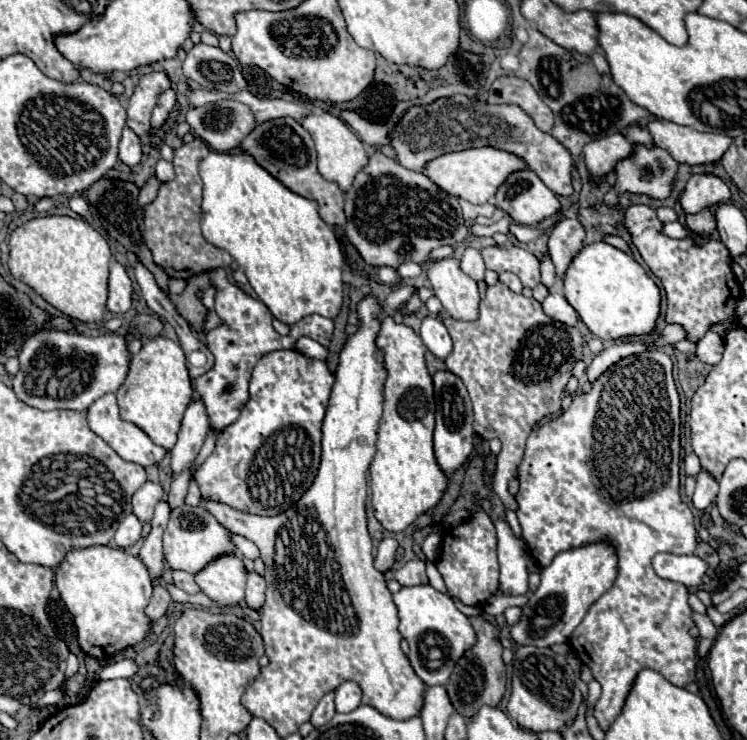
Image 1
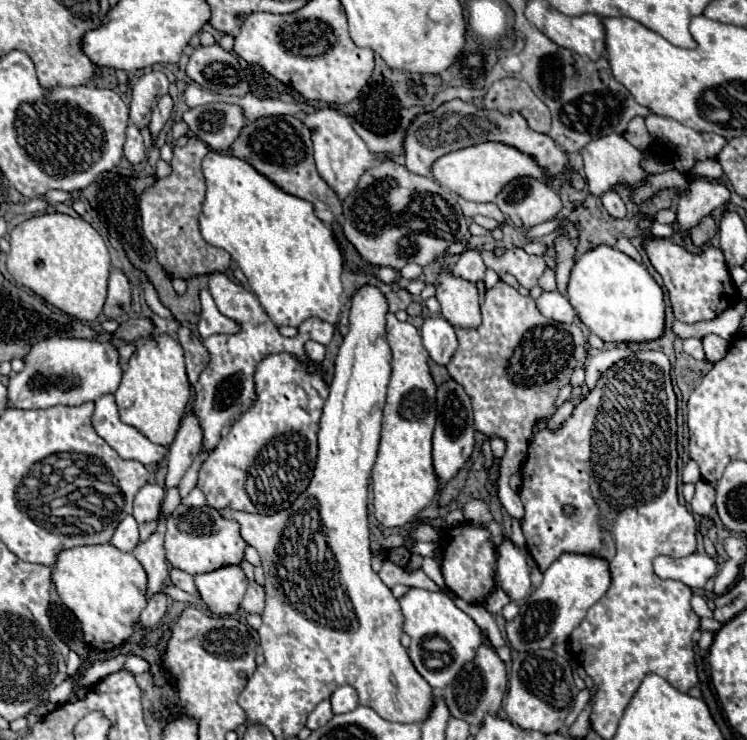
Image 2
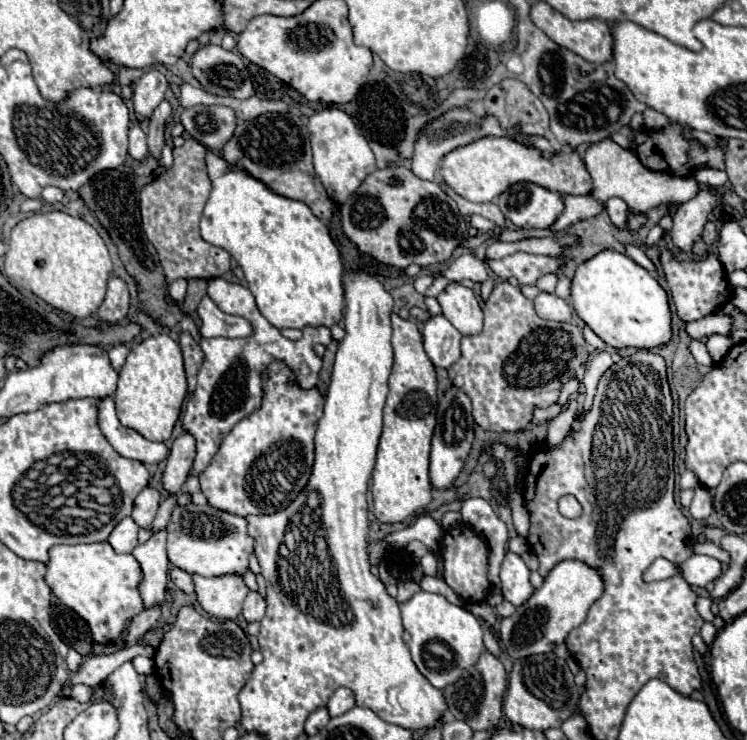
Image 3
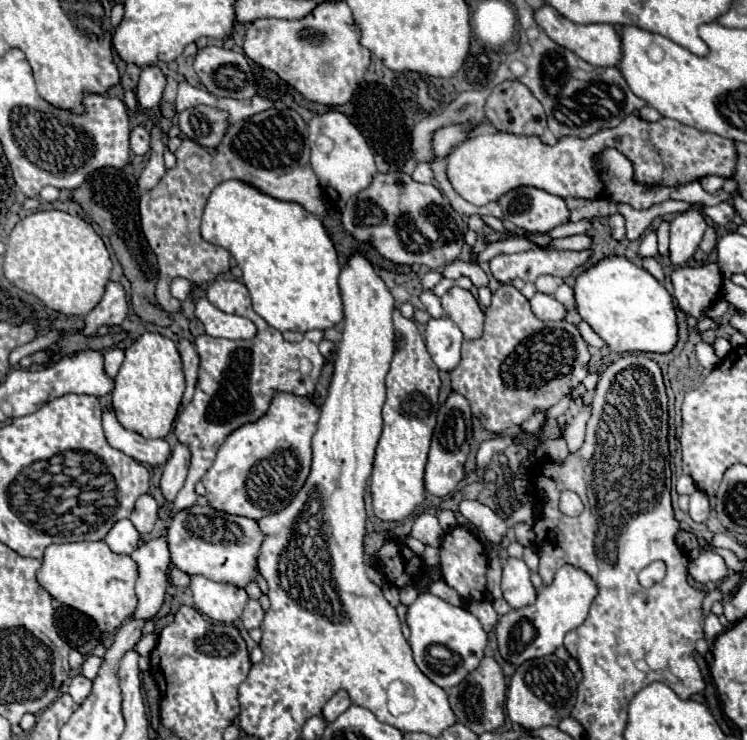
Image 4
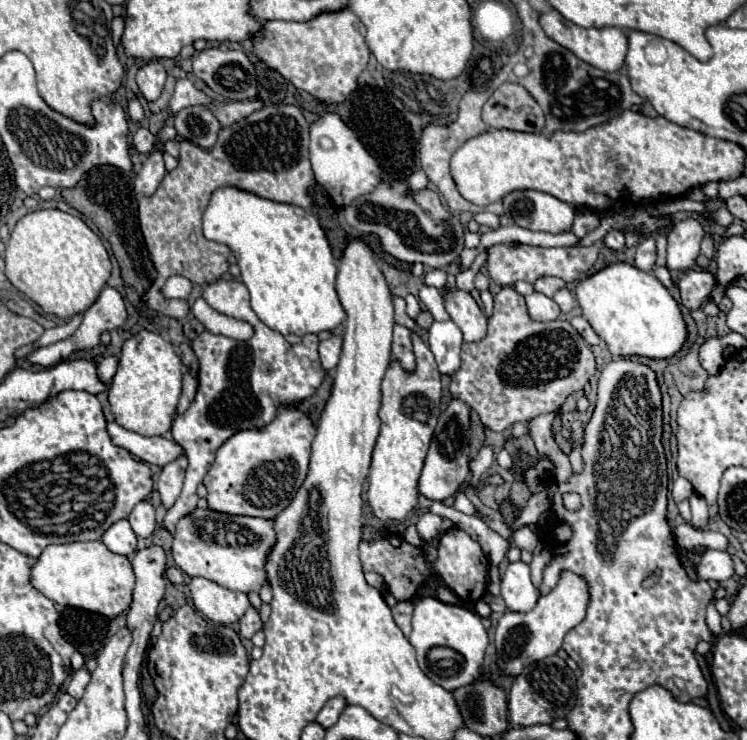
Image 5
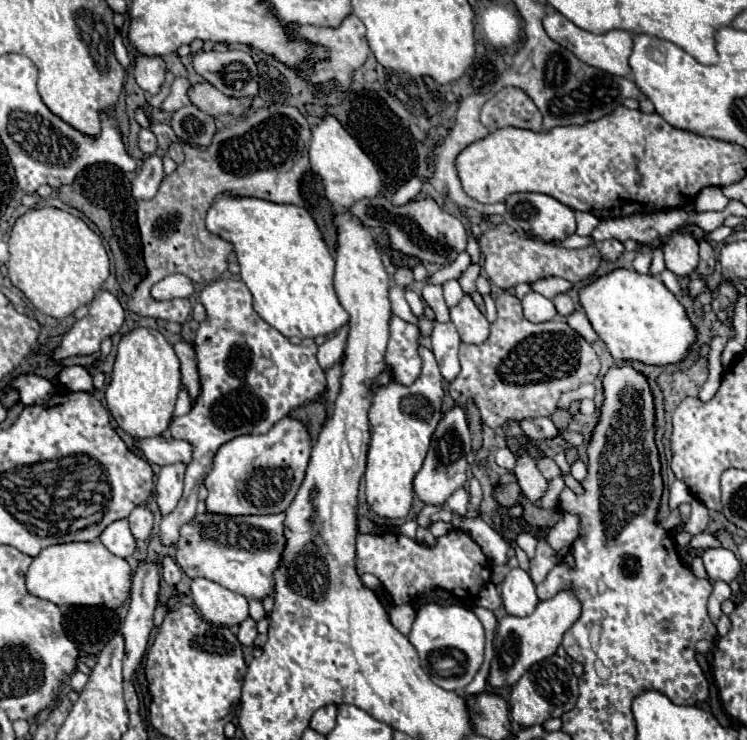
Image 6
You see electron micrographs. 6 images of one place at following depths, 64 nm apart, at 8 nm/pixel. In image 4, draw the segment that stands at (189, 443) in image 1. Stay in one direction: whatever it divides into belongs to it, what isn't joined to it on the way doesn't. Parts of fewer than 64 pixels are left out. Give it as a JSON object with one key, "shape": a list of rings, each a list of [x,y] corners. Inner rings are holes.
{"shape":[[[176,442],[172,448],[172,456],[164,466],[162,480],[160,480],[162,494],[168,502],[172,502],[176,498],[178,490],[182,488],[186,474],[188,474],[188,466],[190,466],[190,450],[186,448],[186,444]]]}

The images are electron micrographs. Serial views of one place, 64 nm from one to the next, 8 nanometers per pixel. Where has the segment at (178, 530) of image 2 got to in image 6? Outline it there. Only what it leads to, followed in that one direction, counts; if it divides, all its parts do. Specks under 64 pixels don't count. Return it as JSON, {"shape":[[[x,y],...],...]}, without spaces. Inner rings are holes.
{"shape":[[[196,514],[180,528],[176,544],[176,562],[190,578],[208,578],[232,592],[262,600],[274,590],[274,570],[278,568],[284,550],[282,534],[284,514],[272,516],[224,516],[224,514]]]}

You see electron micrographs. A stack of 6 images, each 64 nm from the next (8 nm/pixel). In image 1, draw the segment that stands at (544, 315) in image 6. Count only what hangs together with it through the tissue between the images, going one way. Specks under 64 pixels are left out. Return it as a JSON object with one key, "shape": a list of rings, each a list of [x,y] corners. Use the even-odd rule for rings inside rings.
{"shape":[[[550,292],[548,298],[542,302],[542,308],[544,308],[544,312],[546,312],[550,318],[554,318],[554,320],[558,320],[558,322],[562,322],[562,324],[576,326],[576,322],[578,322],[576,310],[574,310],[574,308],[566,302],[566,298],[564,298],[562,294],[558,294],[558,292]]]}

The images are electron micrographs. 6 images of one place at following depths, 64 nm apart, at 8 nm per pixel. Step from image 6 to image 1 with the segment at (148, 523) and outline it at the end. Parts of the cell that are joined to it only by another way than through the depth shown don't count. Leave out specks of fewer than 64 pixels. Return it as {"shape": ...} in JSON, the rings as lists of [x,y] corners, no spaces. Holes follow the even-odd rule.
{"shape":[[[144,482],[132,496],[132,506],[134,506],[134,514],[138,516],[138,520],[142,522],[150,522],[152,514],[154,514],[154,506],[158,500],[162,500],[162,486],[156,482]]]}

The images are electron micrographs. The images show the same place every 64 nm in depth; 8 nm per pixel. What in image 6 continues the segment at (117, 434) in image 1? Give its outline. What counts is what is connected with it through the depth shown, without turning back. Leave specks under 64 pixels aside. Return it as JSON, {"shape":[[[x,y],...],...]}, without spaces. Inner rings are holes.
{"shape":[[[156,436],[156,438],[134,438],[132,444],[142,452],[142,456],[150,464],[158,464],[158,466],[168,466],[176,462],[188,464],[192,458],[192,446],[184,440]]]}

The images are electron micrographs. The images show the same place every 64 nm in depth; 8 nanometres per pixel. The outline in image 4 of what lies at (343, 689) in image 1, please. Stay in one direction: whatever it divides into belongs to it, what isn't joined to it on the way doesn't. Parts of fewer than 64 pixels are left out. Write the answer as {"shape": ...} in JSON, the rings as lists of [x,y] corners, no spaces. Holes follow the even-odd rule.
{"shape":[[[336,692],[336,694],[326,702],[326,706],[322,708],[322,714],[324,714],[326,722],[332,722],[332,720],[336,720],[342,712],[346,712],[346,708],[350,708],[350,706],[352,706],[352,702],[350,702],[348,692]]]}

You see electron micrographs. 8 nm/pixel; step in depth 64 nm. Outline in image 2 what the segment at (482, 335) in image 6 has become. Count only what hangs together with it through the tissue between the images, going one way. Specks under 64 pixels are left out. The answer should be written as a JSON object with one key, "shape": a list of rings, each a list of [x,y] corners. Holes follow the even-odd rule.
{"shape":[[[444,268],[436,276],[436,298],[442,306],[442,316],[460,328],[472,328],[480,324],[478,288],[474,282],[458,278],[450,268]]]}

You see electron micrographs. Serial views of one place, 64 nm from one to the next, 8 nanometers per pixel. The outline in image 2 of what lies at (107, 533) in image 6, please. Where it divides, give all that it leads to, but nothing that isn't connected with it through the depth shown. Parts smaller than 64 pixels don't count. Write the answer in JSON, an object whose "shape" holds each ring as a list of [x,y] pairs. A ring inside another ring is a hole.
{"shape":[[[126,516],[118,524],[118,528],[116,528],[116,532],[114,532],[110,542],[112,542],[112,546],[116,546],[122,552],[132,552],[140,542],[138,540],[138,522],[132,516]]]}

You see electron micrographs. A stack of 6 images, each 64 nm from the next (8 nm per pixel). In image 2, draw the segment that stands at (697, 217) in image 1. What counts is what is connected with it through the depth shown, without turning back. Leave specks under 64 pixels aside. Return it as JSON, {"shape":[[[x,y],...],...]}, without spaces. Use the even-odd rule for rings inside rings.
{"shape":[[[704,216],[694,228],[690,228],[690,238],[696,246],[708,244],[716,234],[716,222],[712,216]]]}

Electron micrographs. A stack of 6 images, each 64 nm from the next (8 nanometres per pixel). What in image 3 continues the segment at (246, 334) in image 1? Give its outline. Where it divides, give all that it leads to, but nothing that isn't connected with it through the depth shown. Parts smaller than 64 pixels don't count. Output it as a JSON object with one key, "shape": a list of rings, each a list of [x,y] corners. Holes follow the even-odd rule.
{"shape":[[[212,278],[208,282],[208,296],[214,300],[214,304],[232,316],[246,318],[254,334],[250,338],[202,338],[200,346],[206,354],[206,360],[198,372],[198,386],[192,394],[192,398],[186,404],[186,412],[182,418],[184,430],[194,434],[196,438],[196,460],[192,466],[194,474],[200,474],[210,458],[216,454],[222,438],[232,430],[236,422],[250,416],[260,408],[262,400],[262,388],[260,388],[260,374],[264,372],[266,364],[272,360],[284,360],[298,378],[298,384],[302,388],[312,388],[318,382],[318,372],[322,366],[322,360],[314,354],[314,344],[330,344],[332,334],[330,328],[302,328],[300,340],[288,340],[280,334],[278,328],[274,328],[254,304],[254,294],[240,286],[232,284],[224,278]]]}

